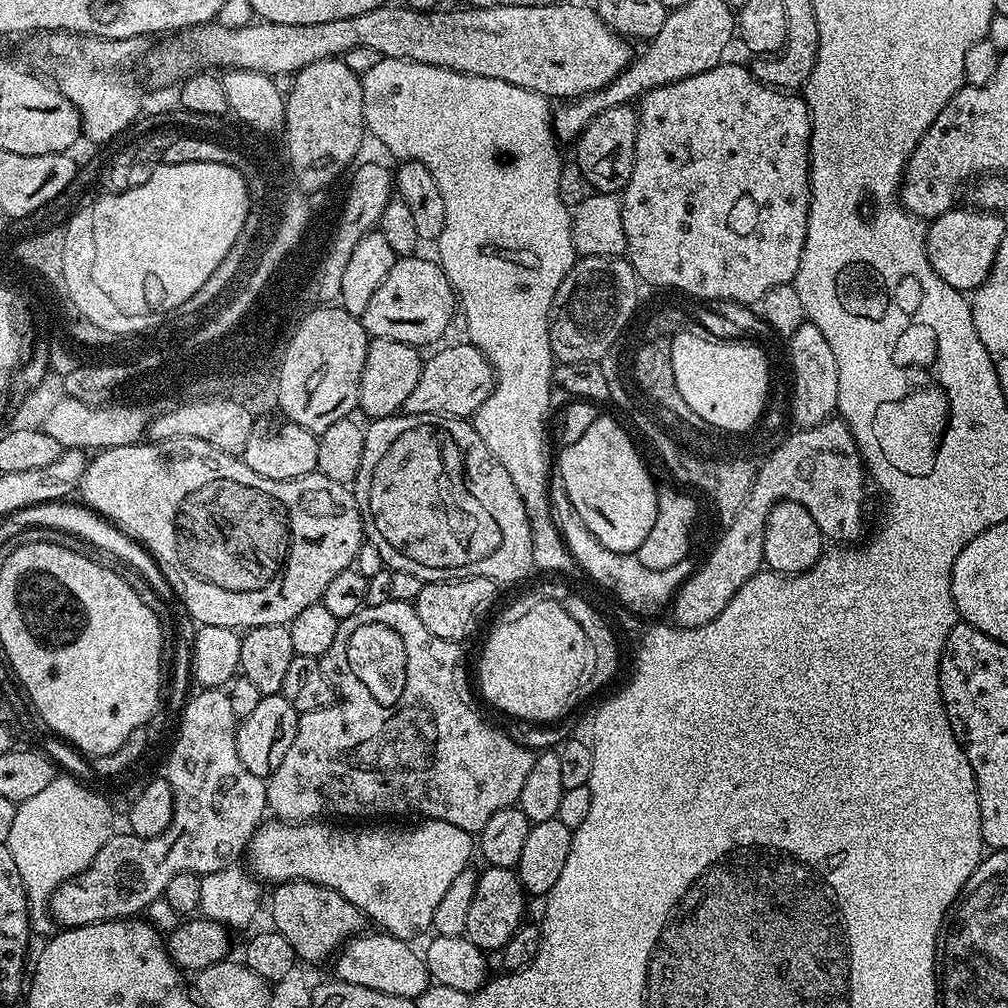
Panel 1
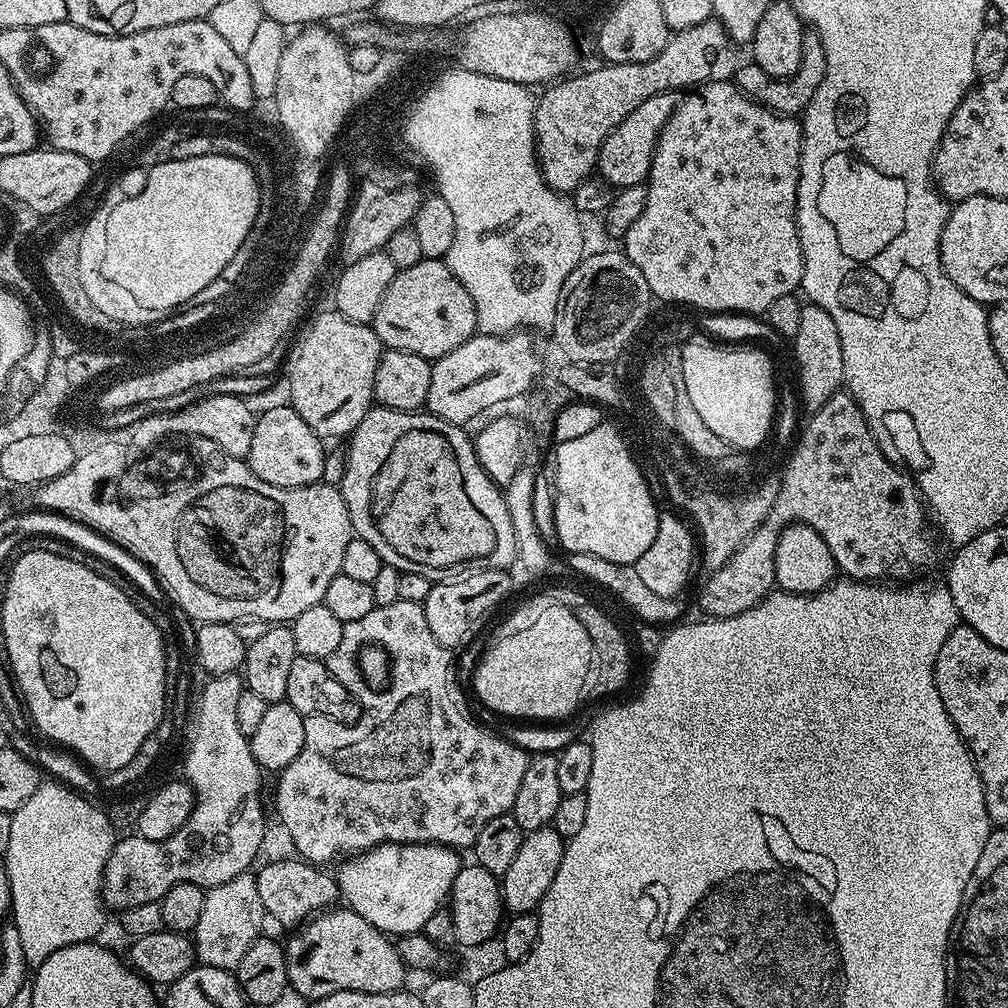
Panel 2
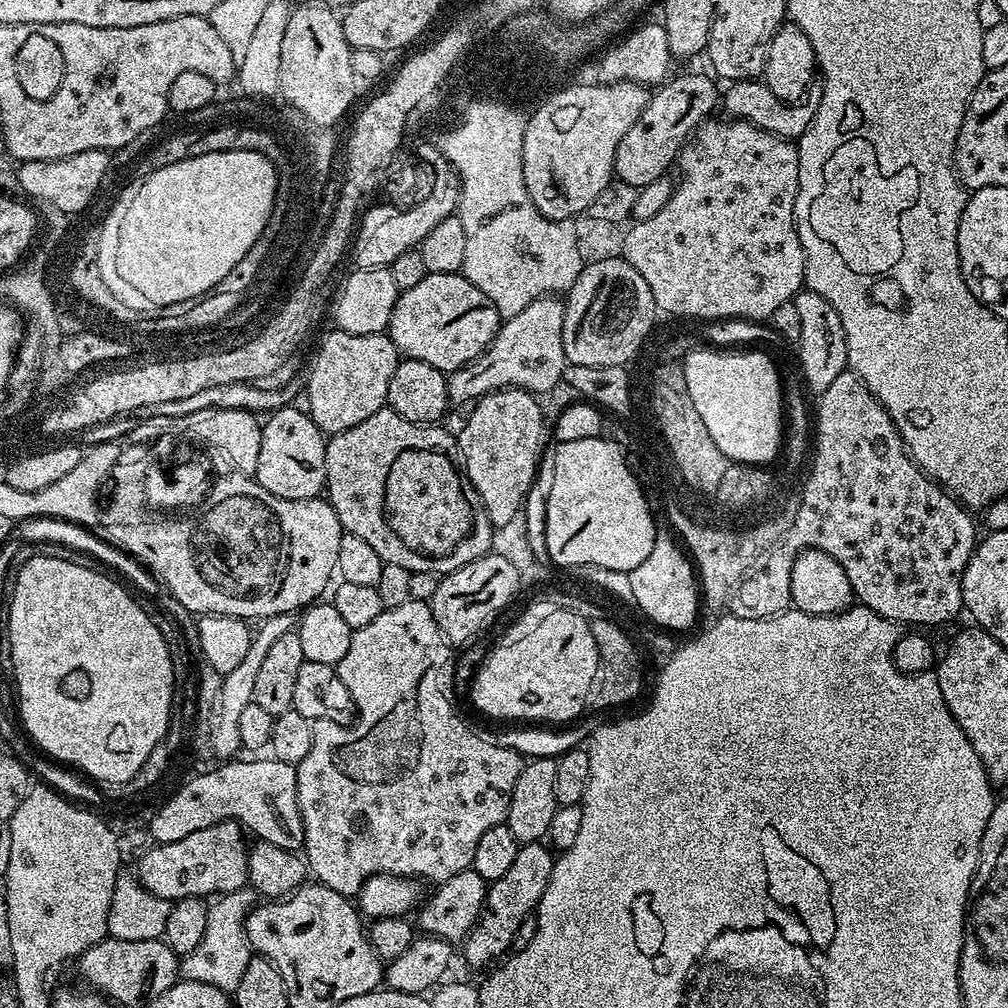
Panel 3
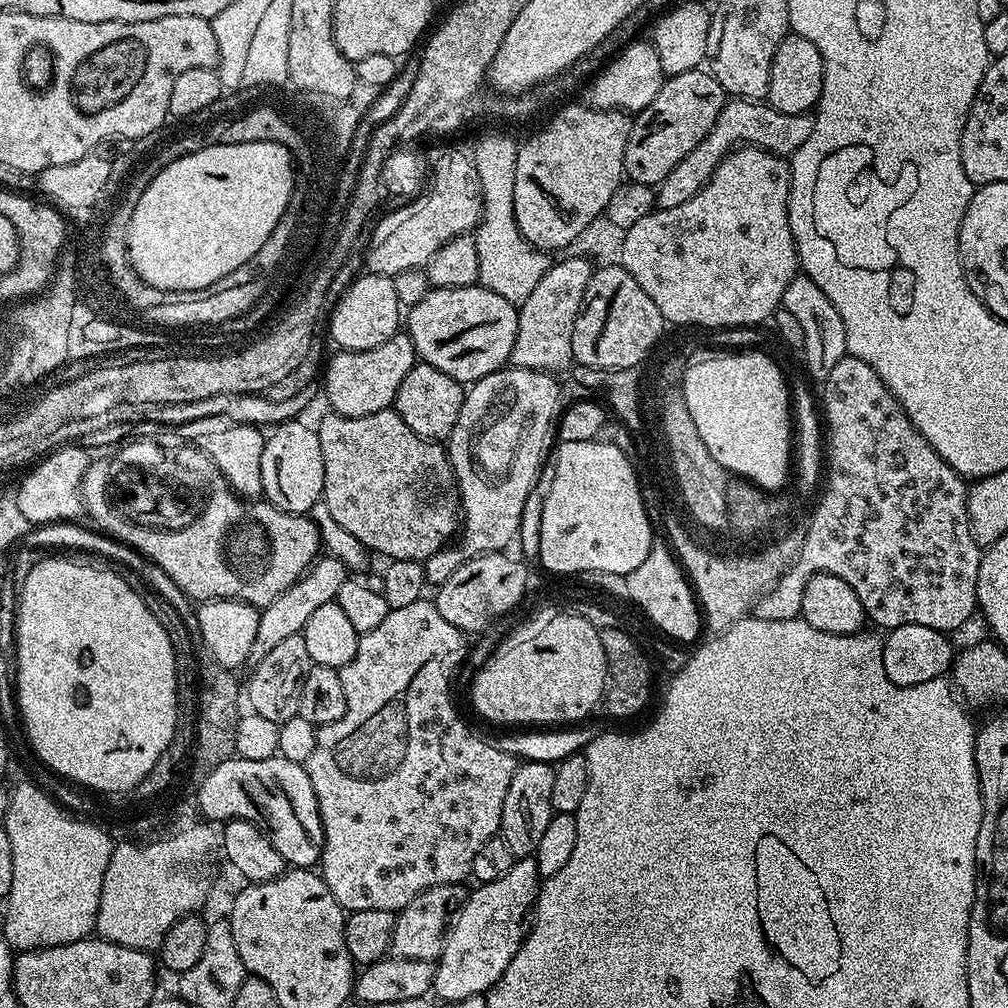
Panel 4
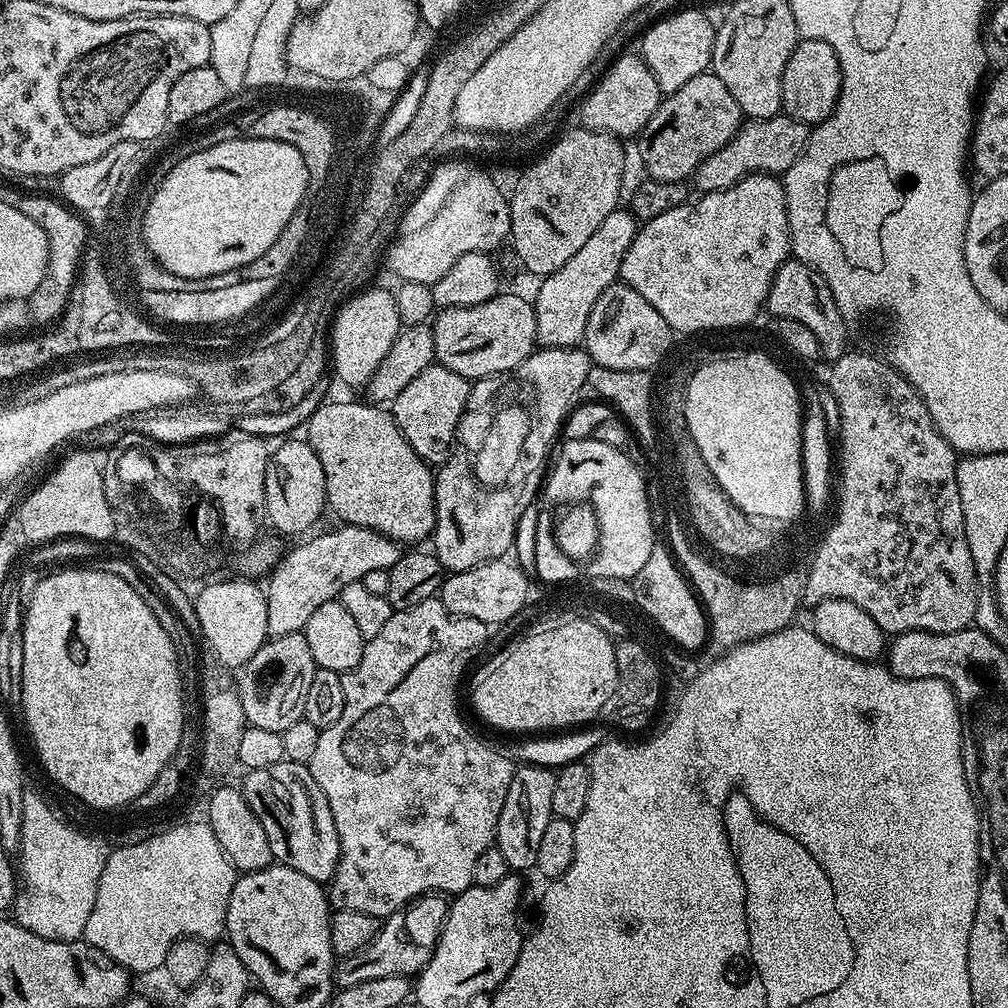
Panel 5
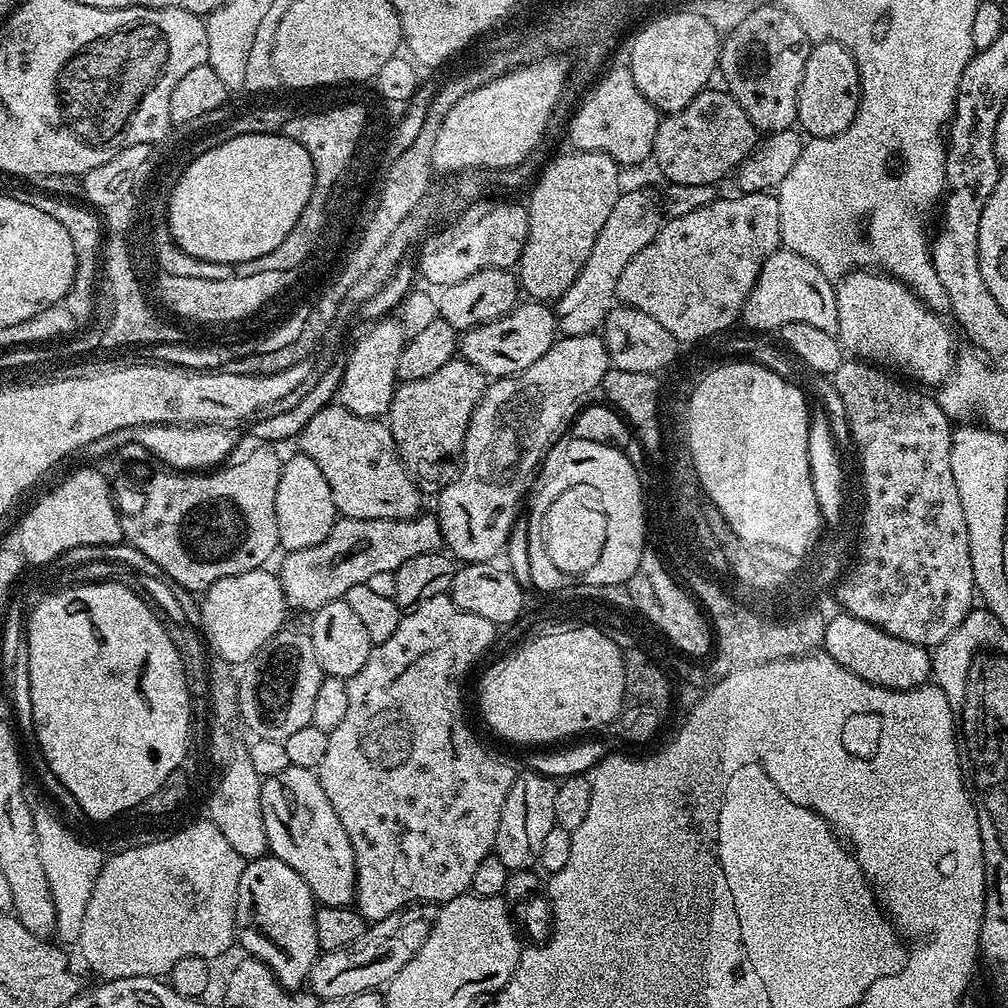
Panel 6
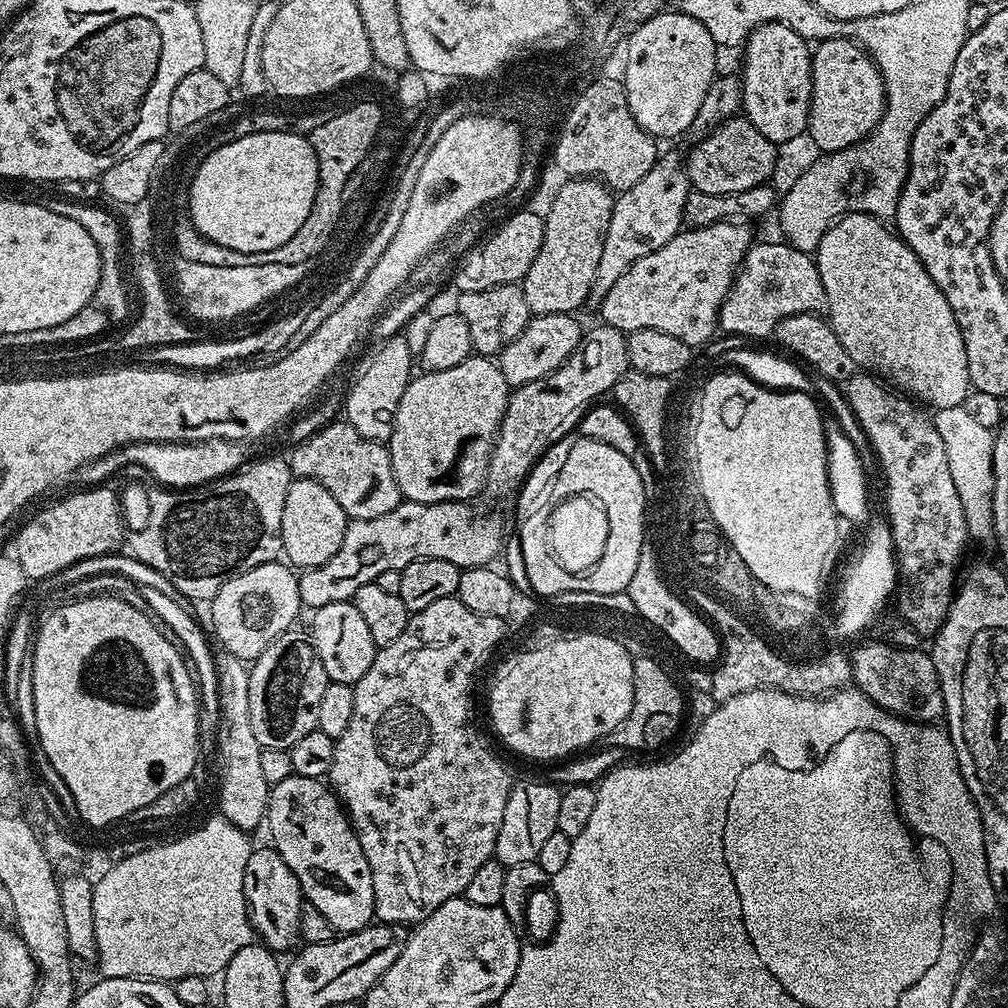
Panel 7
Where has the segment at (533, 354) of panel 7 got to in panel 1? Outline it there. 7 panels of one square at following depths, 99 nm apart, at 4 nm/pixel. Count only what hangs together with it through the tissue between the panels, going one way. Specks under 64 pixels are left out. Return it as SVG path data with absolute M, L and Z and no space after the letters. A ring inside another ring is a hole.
M420 254L399 257L390 266L390 274L382 278L382 286L370 294L364 313L359 317L369 337L393 340L413 346L435 345L452 324L452 315L458 312L458 301L452 284L435 259L423 260Z

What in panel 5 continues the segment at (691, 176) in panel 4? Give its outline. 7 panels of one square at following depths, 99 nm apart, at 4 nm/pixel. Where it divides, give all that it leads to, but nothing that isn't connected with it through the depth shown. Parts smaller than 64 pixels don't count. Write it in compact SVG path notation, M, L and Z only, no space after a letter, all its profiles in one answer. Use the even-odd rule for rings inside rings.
M783 114L765 120L745 119L730 142L722 146L722 150L714 150L706 162L696 167L697 193L721 192L734 186L742 178L753 176L755 172L783 174L794 166L794 162L804 153L810 135L809 125L798 122Z

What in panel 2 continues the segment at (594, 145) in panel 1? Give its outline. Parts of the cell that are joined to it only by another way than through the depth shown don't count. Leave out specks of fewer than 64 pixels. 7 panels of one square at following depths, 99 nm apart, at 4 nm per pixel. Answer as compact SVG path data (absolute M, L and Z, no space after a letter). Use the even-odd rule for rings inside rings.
M663 92L654 98L646 98L638 110L626 114L622 122L604 139L596 159L599 179L611 184L613 189L633 188L644 184L652 165L652 155L656 149L656 139L664 129L664 123L670 118L678 103L675 92Z

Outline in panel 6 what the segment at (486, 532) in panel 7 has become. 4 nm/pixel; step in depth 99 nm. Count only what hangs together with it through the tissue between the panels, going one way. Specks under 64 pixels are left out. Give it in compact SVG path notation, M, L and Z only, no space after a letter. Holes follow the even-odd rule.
M421 514L411 520L337 519L330 534L318 546L284 552L278 575L289 609L317 612L335 600L343 600L350 586L367 584L374 574L395 572L402 562L418 554L441 551L444 539L435 515Z

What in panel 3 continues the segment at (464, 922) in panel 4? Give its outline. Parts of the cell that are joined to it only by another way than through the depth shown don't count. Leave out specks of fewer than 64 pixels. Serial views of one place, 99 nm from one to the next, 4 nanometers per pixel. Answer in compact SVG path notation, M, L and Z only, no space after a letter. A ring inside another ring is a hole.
M547 843L520 845L518 854L514 854L510 870L506 870L500 880L493 880L488 884L484 909L481 910L476 925L472 927L472 933L463 941L464 956L470 963L491 965L512 948L514 934L518 934L522 918L533 915L536 904L546 890L546 882L550 882L553 863L554 856Z

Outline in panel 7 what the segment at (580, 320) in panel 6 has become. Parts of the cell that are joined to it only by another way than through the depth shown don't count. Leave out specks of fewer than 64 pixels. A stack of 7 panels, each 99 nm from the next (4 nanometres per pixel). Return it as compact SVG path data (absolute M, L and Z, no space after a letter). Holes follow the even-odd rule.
M668 152L657 159L646 178L634 182L634 186L615 197L610 226L602 246L602 258L598 258L598 270L592 283L590 296L593 301L603 300L610 286L614 286L614 282L618 282L618 278L622 278L622 274L626 274L634 262L638 262L638 258L666 246L666 242L681 231L684 222L682 210L689 191L688 173L681 153L679 156L676 152Z

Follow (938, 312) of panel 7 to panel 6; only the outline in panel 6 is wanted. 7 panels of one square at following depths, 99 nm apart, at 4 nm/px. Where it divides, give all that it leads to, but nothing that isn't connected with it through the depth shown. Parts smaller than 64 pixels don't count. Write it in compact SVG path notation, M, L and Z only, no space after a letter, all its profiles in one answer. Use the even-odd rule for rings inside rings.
M857 270L840 278L836 287L839 330L836 333L841 347L853 357L866 362L898 368L905 377L912 377L921 385L939 386L951 376L956 349L949 328L933 309L913 294L912 289L895 277L872 270Z

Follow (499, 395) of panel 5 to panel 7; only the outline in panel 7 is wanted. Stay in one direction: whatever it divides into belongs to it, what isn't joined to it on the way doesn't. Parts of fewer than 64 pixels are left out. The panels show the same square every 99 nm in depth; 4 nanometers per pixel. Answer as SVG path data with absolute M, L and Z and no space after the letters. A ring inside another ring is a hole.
M603 322L597 323L597 328L587 329L581 339L578 351L566 363L554 370L544 380L535 380L523 384L509 395L508 405L504 411L504 420L496 431L496 443L492 445L492 457L488 463L487 491L497 492L500 496L508 496L517 491L528 479L529 472L536 465L537 460L549 451L568 431L575 429L585 412L601 398L607 397L613 386L622 378L624 372L629 371L628 338L614 326Z

